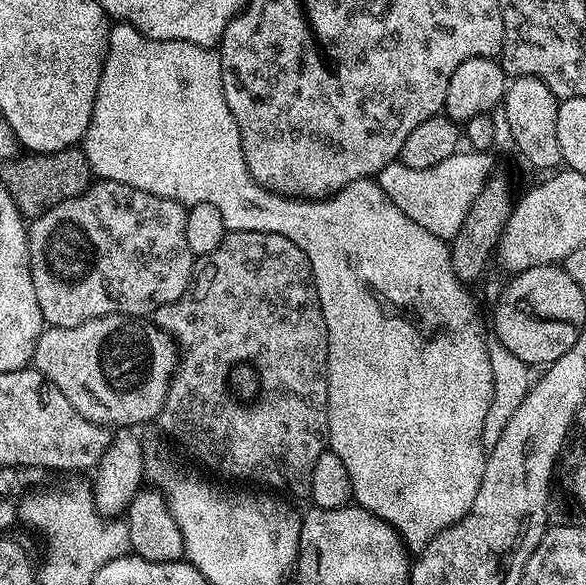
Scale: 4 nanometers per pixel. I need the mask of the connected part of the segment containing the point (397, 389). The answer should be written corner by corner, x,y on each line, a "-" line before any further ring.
117,21
110,26
109,52
105,54
103,73
99,77
99,89
97,90
97,96
95,97
95,109
91,113
89,128
87,129
87,133
83,140
83,150
87,157
87,161
89,162
90,172
92,172
98,180
110,179
111,181
119,181
123,185
131,185
135,189
143,189
147,193
155,193
159,197
173,199
177,203
184,205
186,208
194,207
200,203
215,205
219,209
219,213
223,213
226,232
246,231
247,233
275,233
276,235
287,237
287,241
295,241
295,245
299,245
299,249
303,249
303,253
311,265
313,284
317,290
319,305
321,306
321,316
325,319
325,324
329,330
329,368
327,369
327,377
329,378
329,442
327,447
328,450
335,453
335,457
339,457
339,461
343,461
343,466
347,468
347,477
351,477
351,489
353,490
353,499
355,500
356,506
371,512
375,517
379,517
384,523
395,528
398,535
401,536
401,542
413,553
422,551
422,549
424,549
424,547
428,545
440,531
447,529
451,525
455,525
464,515
469,513
469,510
473,508
475,493
479,493
479,485
483,481
483,469
485,468
487,449
481,443
481,438
483,437
483,421
487,421
487,409
491,409
493,378
491,377
491,361
489,360
489,343
487,342
487,338
485,339
485,327
481,324
481,315
477,312
477,307
473,304
472,297
465,292
468,290
466,290
462,284
457,282
455,269
451,269
451,253
449,252
450,244
446,242
446,240
435,237
435,233
427,233
427,229
423,229
423,225
415,225
415,221
411,221
411,217
407,217
407,213
403,213
403,209
399,209
399,205
395,205
391,201
391,197
387,197
387,193
383,193
381,186
379,186
372,178
351,181
351,185
347,185
343,190
337,192
336,195
322,198
320,201
302,201
300,198
286,197
280,193
274,193
262,187
260,183
255,181
255,177
251,177
251,173
247,169
247,161
243,157
241,130
235,121
235,117
231,113
231,109
227,109
227,97
223,97
223,77
221,76
220,54
212,47
200,47
194,43
188,43
187,41
152,39
143,34
139,29
132,27
129,23

